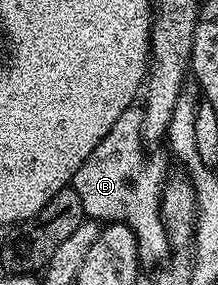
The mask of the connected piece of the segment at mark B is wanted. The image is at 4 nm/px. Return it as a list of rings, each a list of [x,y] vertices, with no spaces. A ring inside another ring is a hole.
[[[137,106],[129,107],[124,113],[120,113],[120,118],[116,120],[116,125],[108,129],[108,137],[88,153],[88,161],[80,165],[74,174],[73,188],[76,193],[80,193],[80,201],[84,205],[87,216],[94,221],[113,221],[116,223],[126,223],[128,229],[136,237],[138,246],[138,261],[143,268],[154,267],[158,263],[158,258],[168,251],[168,236],[164,230],[164,224],[160,218],[160,200],[162,198],[162,184],[167,178],[166,163],[160,156],[154,155],[151,159],[146,159],[142,142],[142,112]]]

